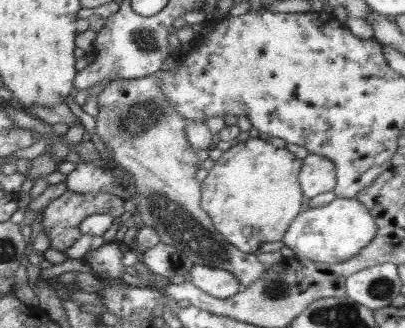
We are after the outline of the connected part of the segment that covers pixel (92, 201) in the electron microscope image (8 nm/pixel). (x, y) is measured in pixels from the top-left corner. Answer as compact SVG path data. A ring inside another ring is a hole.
M67 190L59 199L53 200L44 210L43 227L51 240L51 247L65 253L77 240L79 240L79 228L81 222L93 214L109 214L113 219L125 214L125 199L110 194L109 192L89 192L88 194L76 194Z

